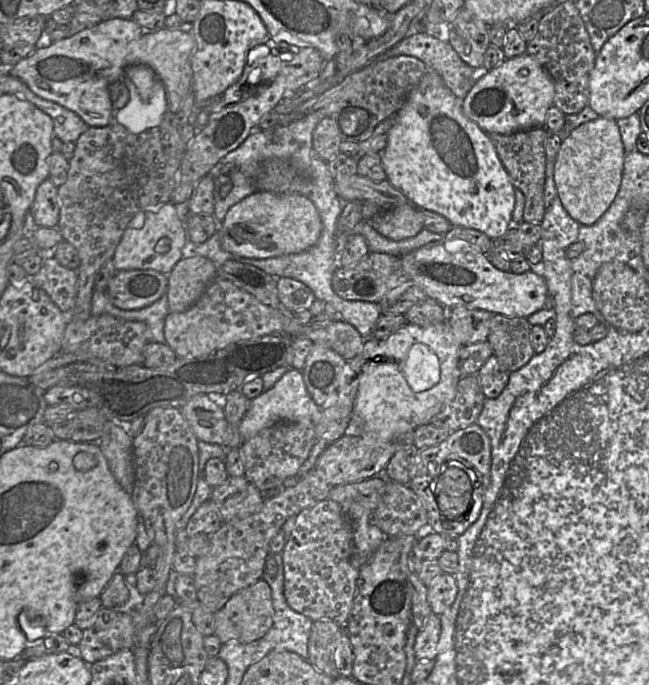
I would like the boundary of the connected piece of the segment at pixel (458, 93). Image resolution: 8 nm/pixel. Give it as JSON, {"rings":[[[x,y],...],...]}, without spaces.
{"rings":[[[425,31],[408,34],[402,41],[390,48],[390,57],[400,55],[412,56],[421,60],[425,64],[426,70],[433,70],[440,75],[444,84],[460,101],[465,98],[477,80],[488,72],[484,66],[481,68],[470,67],[459,57],[449,42]]]}

